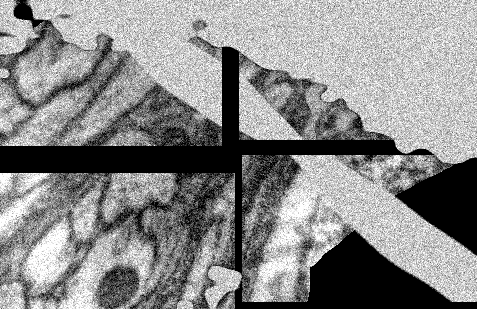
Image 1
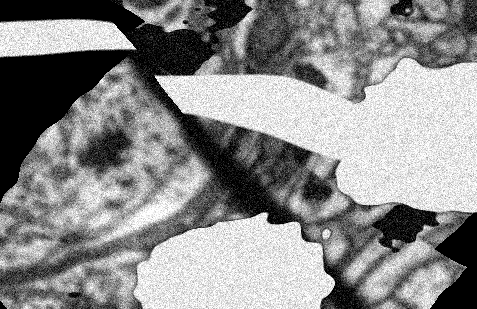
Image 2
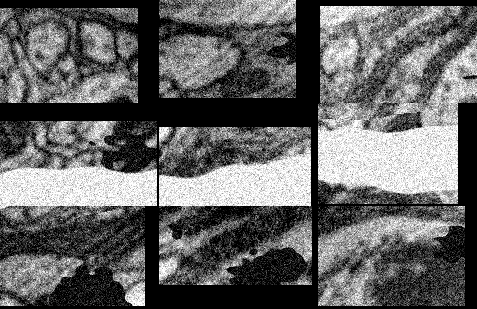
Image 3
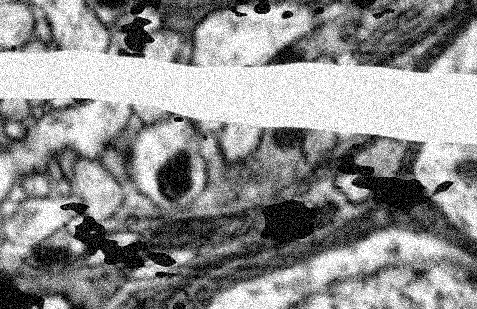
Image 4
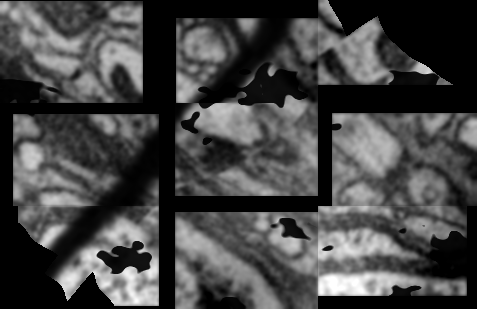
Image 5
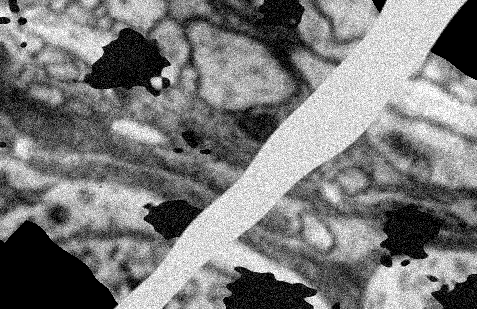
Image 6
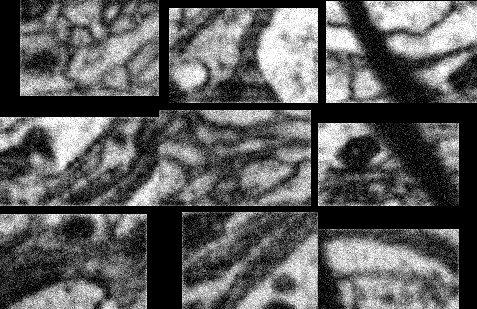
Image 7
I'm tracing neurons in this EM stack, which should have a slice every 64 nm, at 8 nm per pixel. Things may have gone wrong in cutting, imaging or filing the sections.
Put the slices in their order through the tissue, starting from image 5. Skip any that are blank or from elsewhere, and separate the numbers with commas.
5, 3, 1, 6, 7, 2, 4

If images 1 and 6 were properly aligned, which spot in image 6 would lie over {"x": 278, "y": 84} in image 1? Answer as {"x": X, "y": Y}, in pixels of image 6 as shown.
{"x": 326, "y": 229}

